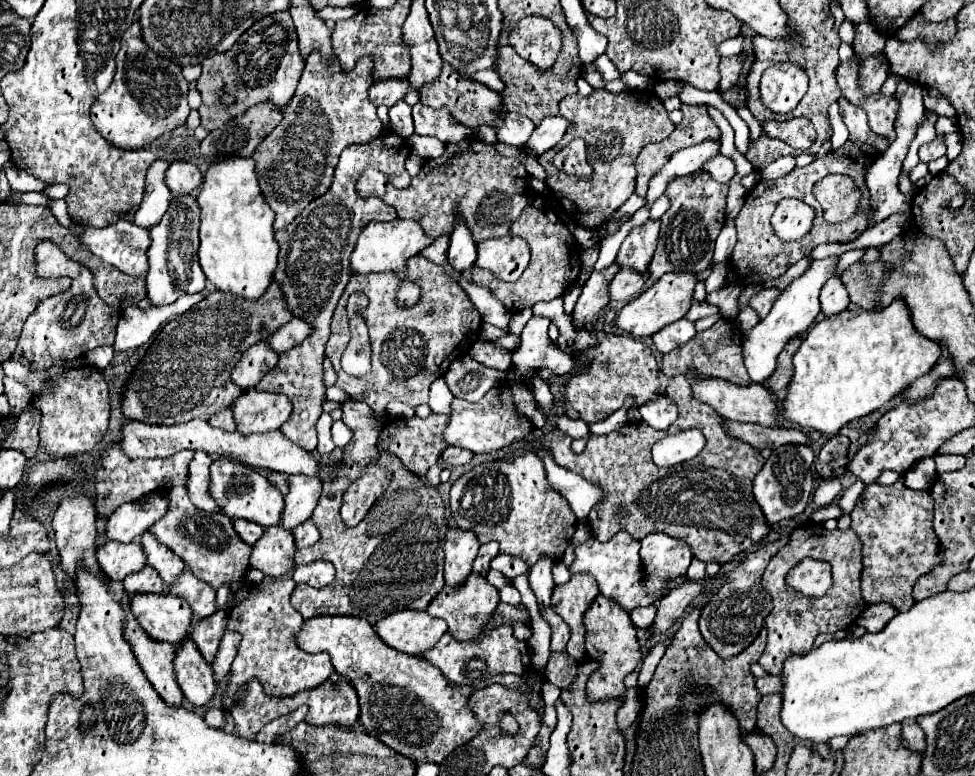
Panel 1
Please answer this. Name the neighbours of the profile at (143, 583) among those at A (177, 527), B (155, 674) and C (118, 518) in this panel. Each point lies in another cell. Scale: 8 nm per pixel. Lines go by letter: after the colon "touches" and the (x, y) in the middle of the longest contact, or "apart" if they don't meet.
A: apart
B: touches (127, 591)
C: apart

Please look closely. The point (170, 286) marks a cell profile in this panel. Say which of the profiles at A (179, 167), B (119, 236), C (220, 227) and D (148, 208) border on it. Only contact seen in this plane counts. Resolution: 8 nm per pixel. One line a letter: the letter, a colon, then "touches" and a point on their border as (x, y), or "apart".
A: touches (183, 194)
B: touches (146, 252)
C: touches (199, 239)
D: touches (163, 215)

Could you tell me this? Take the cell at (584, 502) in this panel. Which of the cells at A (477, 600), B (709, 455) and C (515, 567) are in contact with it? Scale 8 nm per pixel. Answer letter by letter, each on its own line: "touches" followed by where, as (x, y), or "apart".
A: apart
B: touches (578, 474)
C: apart

